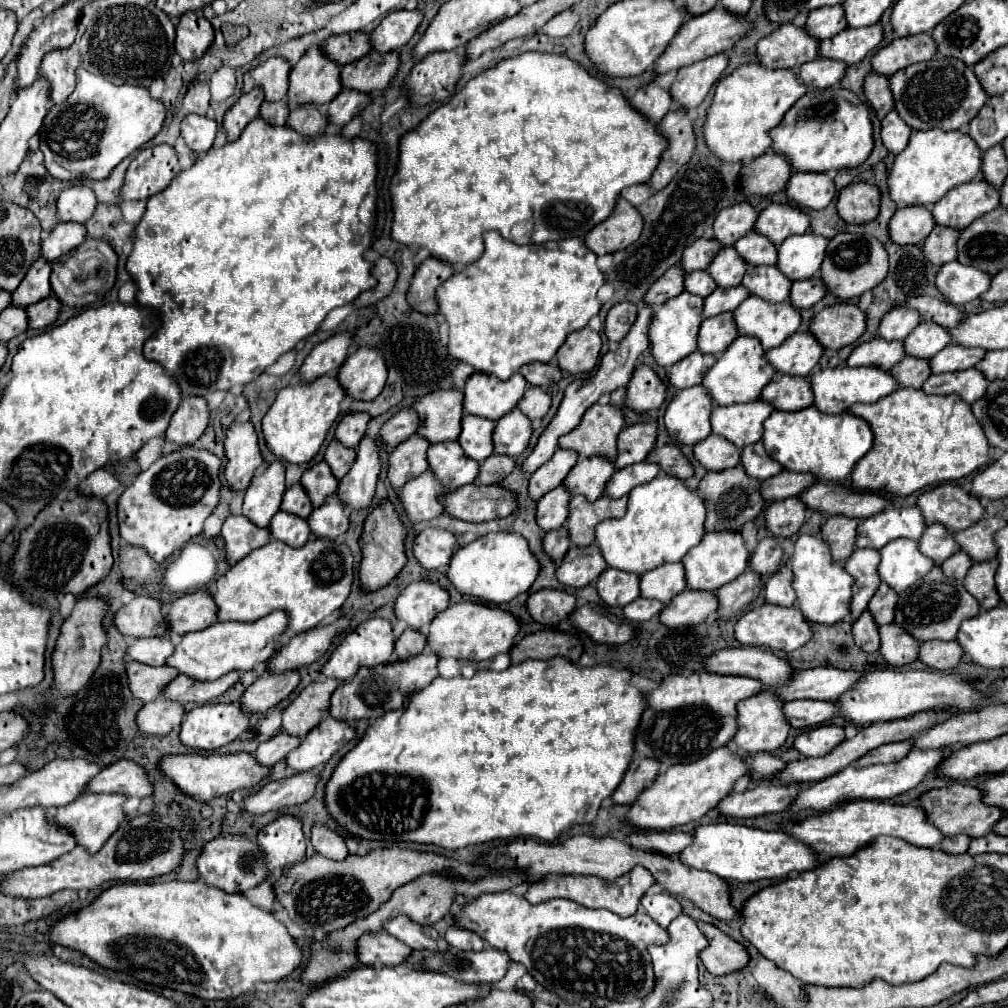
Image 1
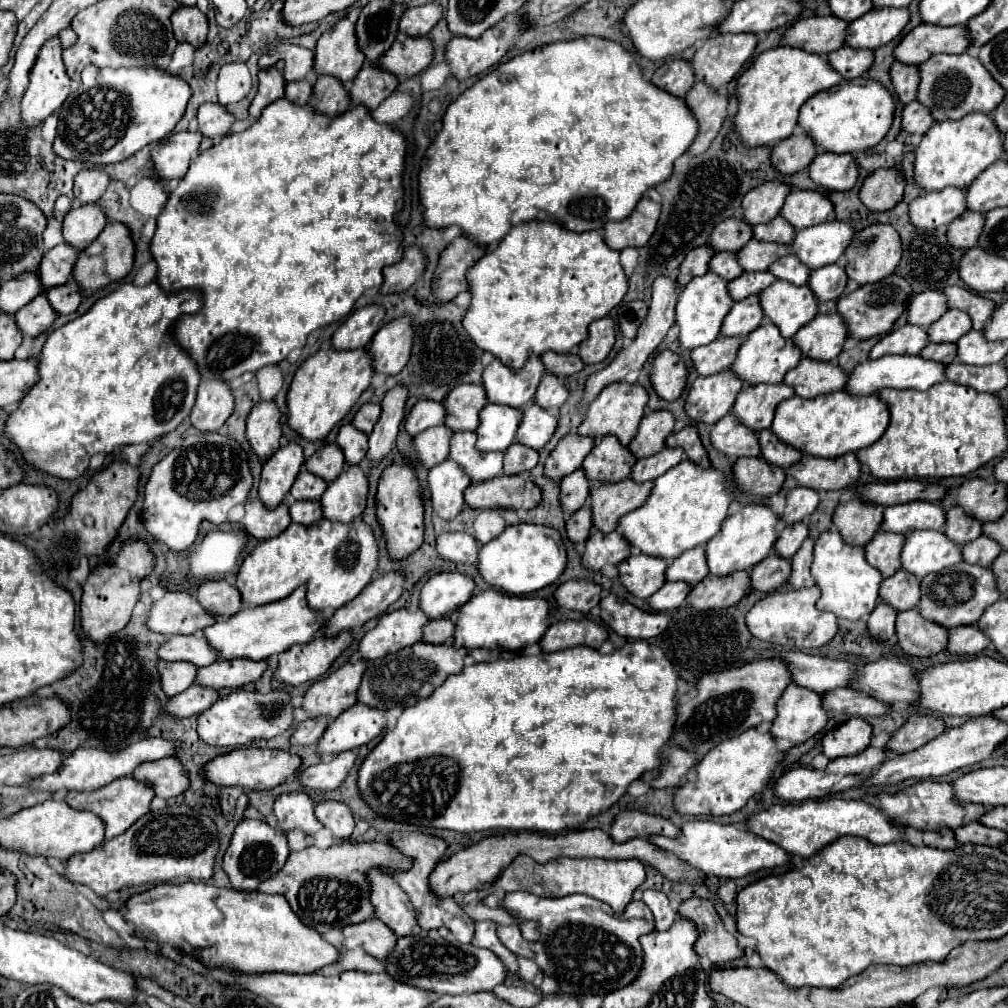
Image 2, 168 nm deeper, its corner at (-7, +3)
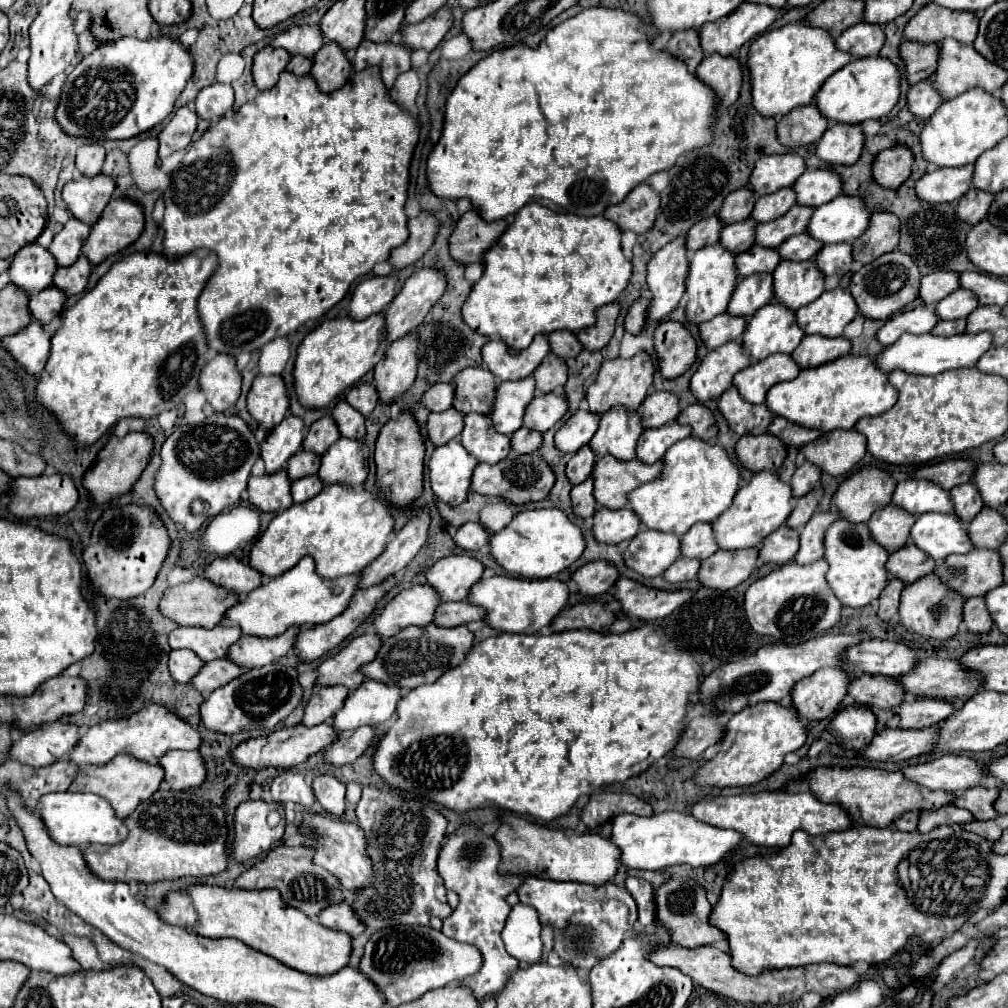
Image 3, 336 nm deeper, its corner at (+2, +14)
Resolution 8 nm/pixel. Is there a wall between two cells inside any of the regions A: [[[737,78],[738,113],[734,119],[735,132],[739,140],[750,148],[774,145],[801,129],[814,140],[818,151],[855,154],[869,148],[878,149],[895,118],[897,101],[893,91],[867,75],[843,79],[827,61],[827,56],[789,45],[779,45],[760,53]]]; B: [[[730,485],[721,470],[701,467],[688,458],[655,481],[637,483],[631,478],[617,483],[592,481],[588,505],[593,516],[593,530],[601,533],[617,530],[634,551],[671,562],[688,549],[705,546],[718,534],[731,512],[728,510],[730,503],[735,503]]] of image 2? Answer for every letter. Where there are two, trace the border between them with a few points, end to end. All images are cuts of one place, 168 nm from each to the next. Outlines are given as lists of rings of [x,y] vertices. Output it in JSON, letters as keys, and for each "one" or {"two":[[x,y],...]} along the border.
{"A":{"two":[[843,80],[840,80],[830,88],[816,92],[799,109],[798,126],[800,128]]},"B":{"two":[[655,481],[647,499],[636,508],[627,512],[618,521],[617,529]]}}

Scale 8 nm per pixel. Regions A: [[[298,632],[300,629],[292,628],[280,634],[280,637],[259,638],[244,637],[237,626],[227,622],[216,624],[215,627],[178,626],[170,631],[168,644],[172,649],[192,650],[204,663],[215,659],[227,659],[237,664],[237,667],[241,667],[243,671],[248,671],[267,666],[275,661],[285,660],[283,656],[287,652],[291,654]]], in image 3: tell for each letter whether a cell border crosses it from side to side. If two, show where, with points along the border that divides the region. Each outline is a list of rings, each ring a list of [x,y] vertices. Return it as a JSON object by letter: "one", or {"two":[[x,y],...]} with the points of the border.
{"A":{"two":[[242,636],[226,650],[223,655],[224,658]]}}

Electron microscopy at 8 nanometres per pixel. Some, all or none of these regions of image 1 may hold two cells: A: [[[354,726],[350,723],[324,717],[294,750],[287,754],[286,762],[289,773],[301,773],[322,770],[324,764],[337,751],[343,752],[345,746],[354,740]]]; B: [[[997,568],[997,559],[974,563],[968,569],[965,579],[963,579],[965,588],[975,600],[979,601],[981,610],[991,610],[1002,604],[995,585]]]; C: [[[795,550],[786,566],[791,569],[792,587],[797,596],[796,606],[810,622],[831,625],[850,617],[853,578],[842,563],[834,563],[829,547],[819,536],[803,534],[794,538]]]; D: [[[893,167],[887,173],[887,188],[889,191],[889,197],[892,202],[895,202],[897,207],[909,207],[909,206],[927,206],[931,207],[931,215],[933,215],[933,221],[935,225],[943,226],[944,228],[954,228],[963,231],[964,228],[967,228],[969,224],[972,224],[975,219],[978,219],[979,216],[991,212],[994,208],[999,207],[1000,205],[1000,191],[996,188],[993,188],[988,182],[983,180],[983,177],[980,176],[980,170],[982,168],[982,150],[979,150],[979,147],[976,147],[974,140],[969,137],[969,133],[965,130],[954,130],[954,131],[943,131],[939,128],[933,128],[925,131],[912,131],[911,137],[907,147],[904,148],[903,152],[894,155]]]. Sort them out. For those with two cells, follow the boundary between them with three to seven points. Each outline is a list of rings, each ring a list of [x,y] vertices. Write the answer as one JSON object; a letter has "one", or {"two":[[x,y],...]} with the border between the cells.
{"A":"one","B":"one","C":"one","D":{"two":[[979,176],[955,185],[931,207]]}}

